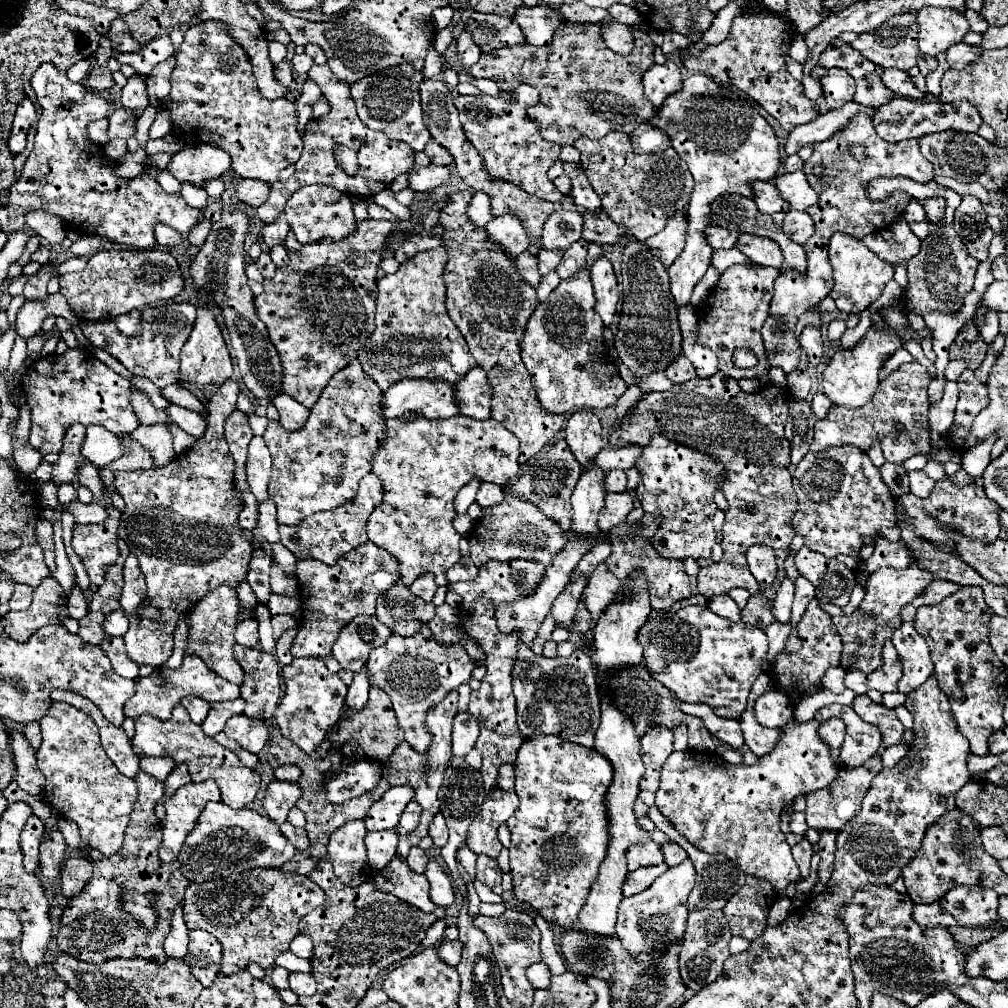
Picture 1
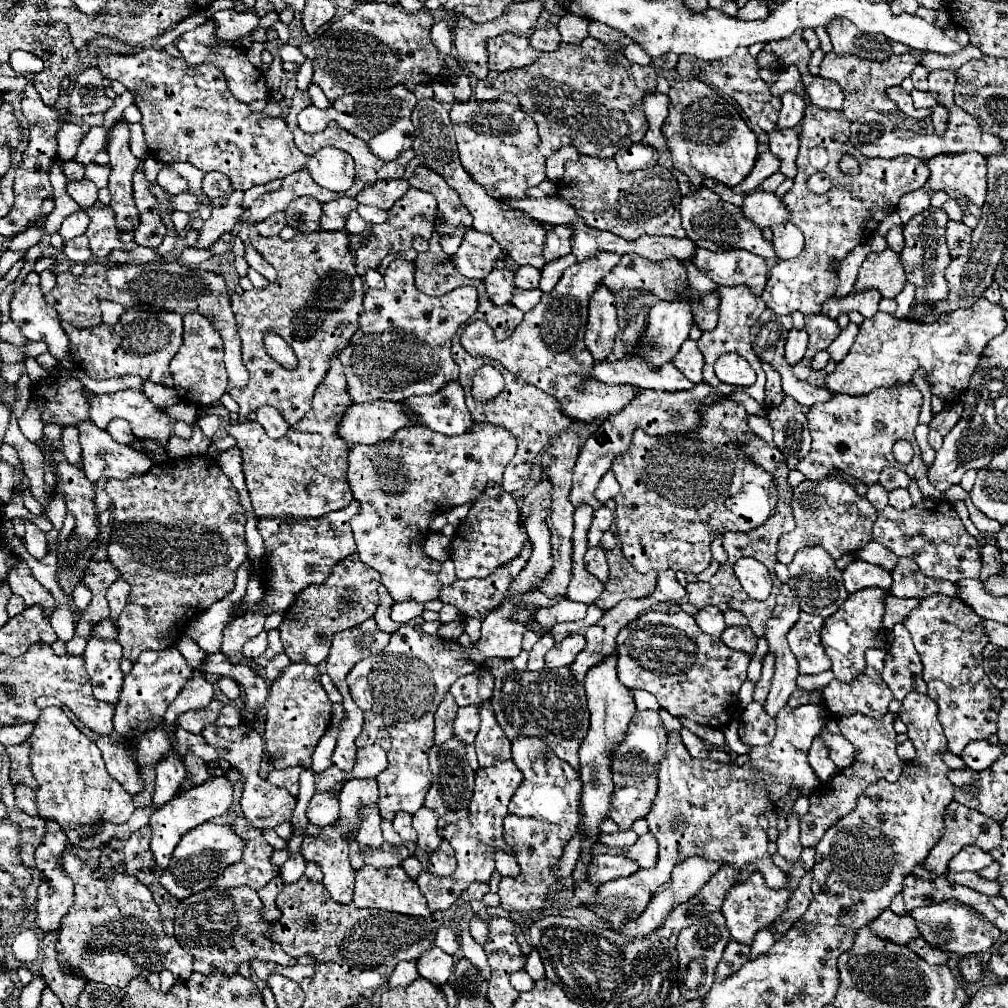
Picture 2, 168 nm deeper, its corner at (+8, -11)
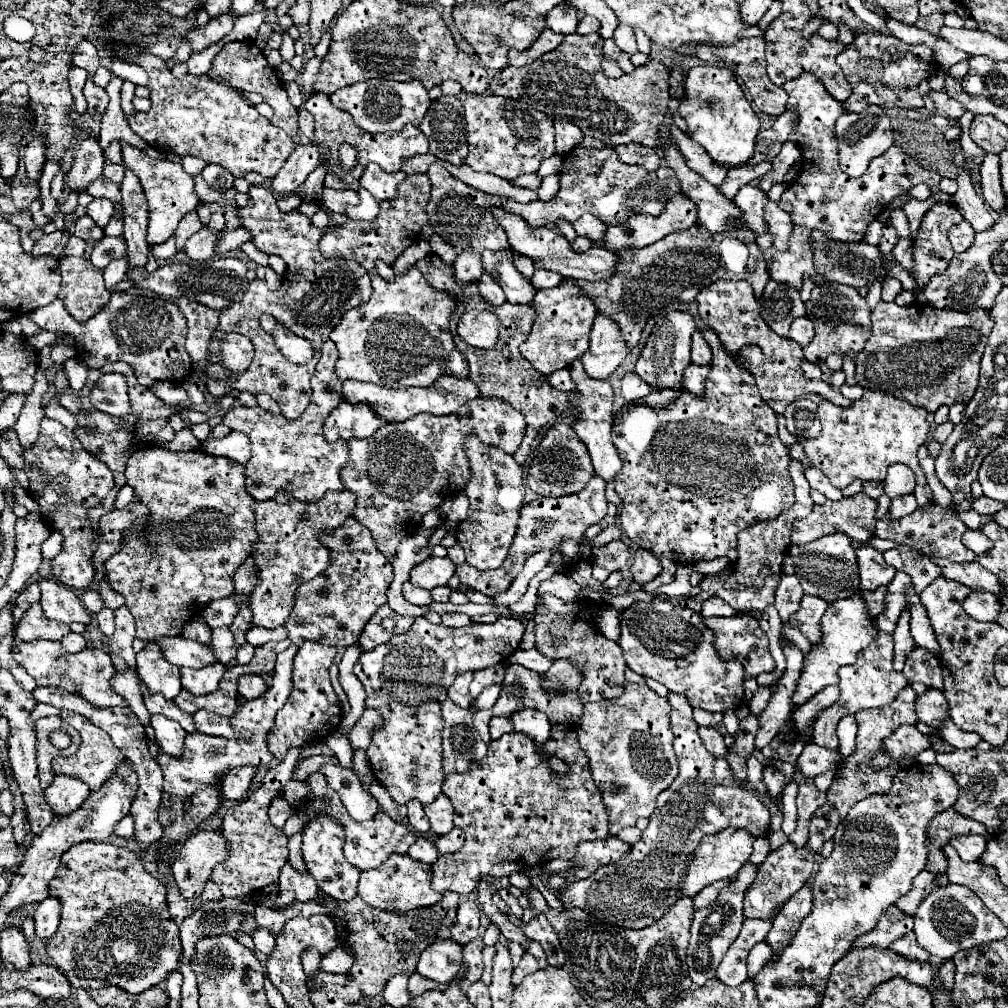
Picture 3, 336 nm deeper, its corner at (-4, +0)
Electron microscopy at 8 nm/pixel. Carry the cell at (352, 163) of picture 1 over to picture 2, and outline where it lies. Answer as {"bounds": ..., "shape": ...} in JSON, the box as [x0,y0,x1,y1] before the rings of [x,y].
{"bounds":[97,49,355,193],"shape":[[[145,49],[131,55],[103,51],[97,57],[97,67],[107,79],[121,81],[129,91],[135,93],[135,105],[143,115],[141,125],[145,131],[145,141],[149,145],[149,155],[163,163],[187,161],[205,173],[221,171],[231,179],[231,187],[239,191],[247,191],[253,185],[265,185],[273,179],[283,179],[299,171],[301,167],[307,167],[313,173],[313,179],[329,191],[345,193],[353,185],[355,167],[351,155],[335,147],[323,147],[315,155],[305,155],[293,143],[293,133],[281,117],[267,117],[263,111],[251,111],[249,105],[237,101],[231,95],[227,81],[223,79],[223,71],[219,71],[219,67],[211,63],[191,67],[183,57],[171,57],[167,51]]]}

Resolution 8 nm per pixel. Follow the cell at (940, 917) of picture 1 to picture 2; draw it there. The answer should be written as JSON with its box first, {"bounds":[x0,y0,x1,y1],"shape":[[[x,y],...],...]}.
{"bounds":[871,909,919,945],"shape":[[[889,909],[871,923],[871,929],[879,937],[901,945],[919,937],[919,929],[915,927],[915,919],[911,919],[911,915],[895,915]]]}

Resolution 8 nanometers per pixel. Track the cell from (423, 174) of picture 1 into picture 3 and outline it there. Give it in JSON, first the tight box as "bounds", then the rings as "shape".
{"bounds":[359,164,405,200],"shape":[[[367,164],[363,176],[359,178],[359,184],[367,188],[375,200],[393,200],[397,196],[397,186],[401,180],[405,180],[403,172],[387,174],[377,164]]]}

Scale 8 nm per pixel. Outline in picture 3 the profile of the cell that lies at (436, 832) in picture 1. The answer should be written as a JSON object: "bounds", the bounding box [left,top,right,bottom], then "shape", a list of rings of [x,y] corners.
{"bounds":[423,794,453,836],"shape":[[[439,794],[435,798],[435,802],[425,804],[423,810],[431,822],[431,830],[437,836],[451,832],[451,828],[453,828],[453,804],[445,794]]]}

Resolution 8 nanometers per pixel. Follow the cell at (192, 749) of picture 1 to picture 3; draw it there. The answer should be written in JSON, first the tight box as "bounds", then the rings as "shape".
{"bounds":[181,662,225,696],"shape":[[[215,662],[211,668],[181,668],[181,684],[195,696],[203,696],[219,688],[219,680],[225,672],[225,666]]]}

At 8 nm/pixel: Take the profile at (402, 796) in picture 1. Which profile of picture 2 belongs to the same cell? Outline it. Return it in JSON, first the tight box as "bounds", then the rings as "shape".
{"bounds":[347,601,537,821],"shape":[[[525,601],[501,603],[489,611],[481,627],[481,639],[479,643],[471,645],[469,651],[463,651],[465,647],[455,641],[443,639],[439,635],[425,635],[409,625],[401,625],[395,633],[391,633],[391,641],[383,651],[359,661],[351,669],[347,683],[353,701],[363,711],[371,709],[375,713],[381,713],[391,735],[391,749],[387,753],[389,767],[377,775],[377,805],[381,819],[393,821],[395,813],[399,811],[415,813],[423,807],[425,795],[431,787],[427,753],[433,747],[433,713],[449,693],[449,687],[459,677],[465,677],[481,667],[487,657],[517,657],[521,653],[521,641],[527,625],[523,621],[515,621],[513,615],[517,611],[527,611],[529,617],[535,617],[537,609],[537,605]]]}

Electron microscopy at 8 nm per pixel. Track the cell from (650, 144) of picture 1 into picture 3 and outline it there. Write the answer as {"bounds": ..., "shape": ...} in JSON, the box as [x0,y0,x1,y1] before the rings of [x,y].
{"bounds":[615,144,659,172],"shape":[[[623,144],[615,148],[619,160],[623,164],[635,164],[635,166],[643,166],[647,172],[653,172],[659,168],[659,154],[653,148],[647,148],[643,144]]]}

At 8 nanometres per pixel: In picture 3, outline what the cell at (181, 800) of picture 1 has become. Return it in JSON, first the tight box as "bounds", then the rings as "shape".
{"bounds":[221,766,257,802],"shape":[[[241,766],[241,768],[231,770],[227,776],[223,776],[223,782],[221,782],[221,798],[223,798],[223,802],[225,800],[229,800],[229,802],[241,800],[249,790],[255,772],[257,772],[255,766]]]}

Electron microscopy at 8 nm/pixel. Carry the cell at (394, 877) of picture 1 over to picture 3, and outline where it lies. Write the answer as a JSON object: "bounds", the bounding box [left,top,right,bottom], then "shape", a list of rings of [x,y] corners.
{"bounds":[359,854,441,914],"shape":[[[391,854],[387,862],[383,862],[375,870],[361,872],[359,876],[359,896],[373,908],[387,910],[393,914],[405,914],[415,908],[433,906],[441,900],[441,894],[431,890],[431,866],[411,860],[407,854]]]}

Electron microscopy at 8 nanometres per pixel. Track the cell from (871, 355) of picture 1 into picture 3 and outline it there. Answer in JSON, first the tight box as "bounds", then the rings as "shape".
{"bounds":[855,300,993,412],"shape":[[[881,300],[871,312],[871,322],[873,334],[855,358],[859,386],[883,390],[927,412],[935,412],[943,404],[969,404],[977,390],[979,362],[993,326],[989,312],[937,310],[925,304],[897,306]]]}

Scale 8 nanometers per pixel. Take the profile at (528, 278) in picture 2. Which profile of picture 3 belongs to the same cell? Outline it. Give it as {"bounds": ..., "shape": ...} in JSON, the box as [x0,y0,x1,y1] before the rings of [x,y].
{"bounds":[513,252,535,278],"shape":[[[513,252],[513,264],[515,264],[515,268],[517,268],[525,278],[531,278],[533,272],[535,272],[535,266],[533,266],[533,262],[531,262],[527,256],[521,256],[521,254],[515,254],[515,252]]]}

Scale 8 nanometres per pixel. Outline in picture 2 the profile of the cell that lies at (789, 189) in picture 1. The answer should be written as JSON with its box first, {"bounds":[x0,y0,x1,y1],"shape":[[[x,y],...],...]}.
{"bounds":[743,191,791,229],"shape":[[[767,191],[749,193],[747,199],[743,201],[743,215],[755,221],[761,229],[787,223],[791,219],[791,211],[787,211],[787,205],[783,205],[783,199]]]}

